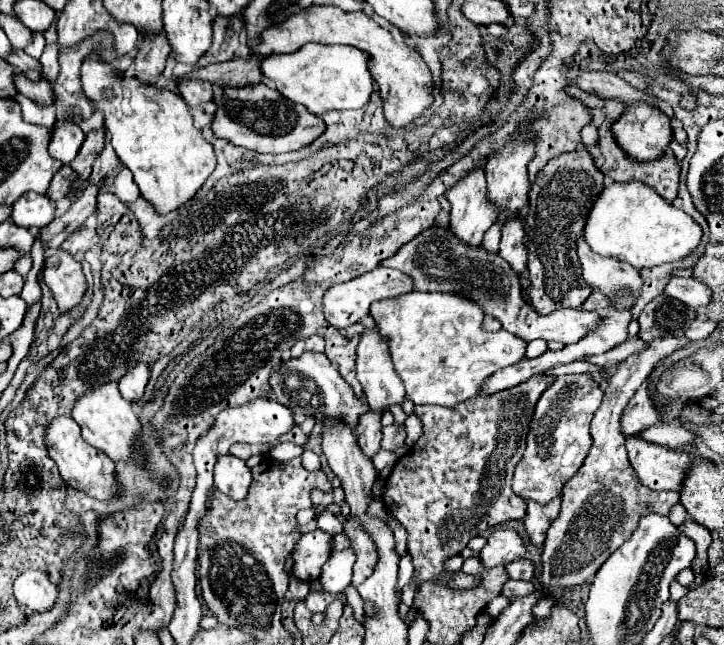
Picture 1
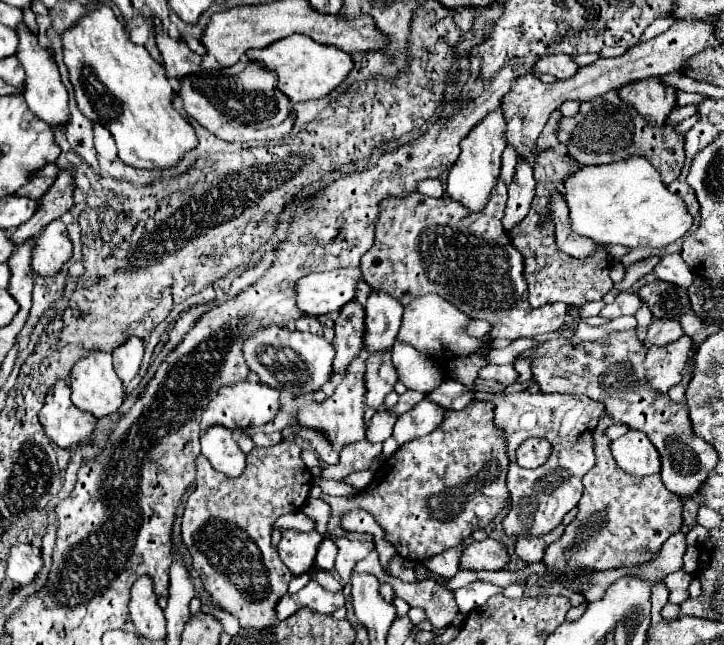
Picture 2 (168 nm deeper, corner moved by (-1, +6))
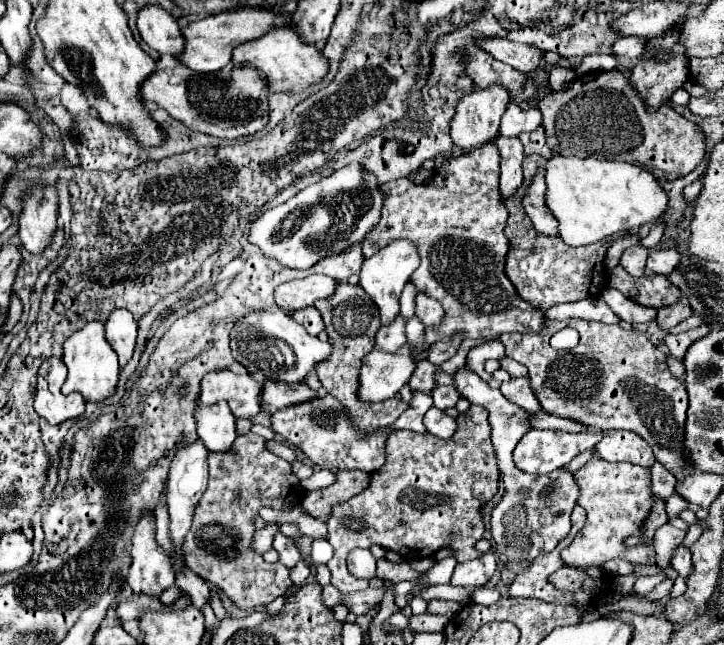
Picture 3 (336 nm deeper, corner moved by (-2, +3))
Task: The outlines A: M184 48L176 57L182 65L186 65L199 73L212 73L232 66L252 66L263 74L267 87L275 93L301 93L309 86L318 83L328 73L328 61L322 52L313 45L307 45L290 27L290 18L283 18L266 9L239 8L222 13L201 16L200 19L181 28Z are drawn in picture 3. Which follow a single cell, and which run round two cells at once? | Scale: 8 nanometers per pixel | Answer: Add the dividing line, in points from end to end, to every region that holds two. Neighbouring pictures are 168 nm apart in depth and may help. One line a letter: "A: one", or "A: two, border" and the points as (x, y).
A: two, border (289, 25), (276, 25), (259, 36), (238, 44), (232, 50), (231, 64)

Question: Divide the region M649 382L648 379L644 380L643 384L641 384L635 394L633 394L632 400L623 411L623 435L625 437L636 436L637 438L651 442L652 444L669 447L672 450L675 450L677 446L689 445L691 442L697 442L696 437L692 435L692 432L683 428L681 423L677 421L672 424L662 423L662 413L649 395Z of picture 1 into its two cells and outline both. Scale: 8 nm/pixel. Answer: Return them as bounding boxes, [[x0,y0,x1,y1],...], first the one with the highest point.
[[622,379,662,437],[636,422,697,450]]

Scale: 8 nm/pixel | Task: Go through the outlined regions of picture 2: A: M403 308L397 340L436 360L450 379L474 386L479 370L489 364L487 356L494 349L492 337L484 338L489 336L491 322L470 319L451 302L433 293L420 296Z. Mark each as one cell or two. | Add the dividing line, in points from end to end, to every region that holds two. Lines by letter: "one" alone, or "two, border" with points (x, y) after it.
A: two, border (471, 319), (465, 328), (466, 331), (470, 335), (483, 338)

